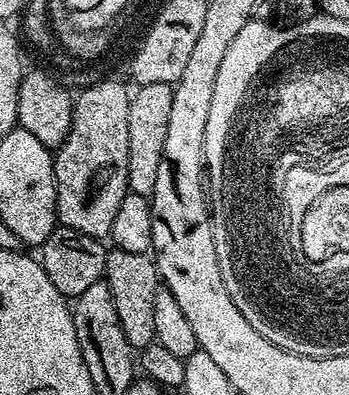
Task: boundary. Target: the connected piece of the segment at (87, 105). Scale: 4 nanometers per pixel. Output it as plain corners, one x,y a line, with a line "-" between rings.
103,79
81,88
72,103
72,122
66,139
55,150
52,166
56,180
56,219
61,226
94,238
104,239
114,227
114,215
122,199
129,193
127,183
127,155
129,154
129,118
131,96
120,81

